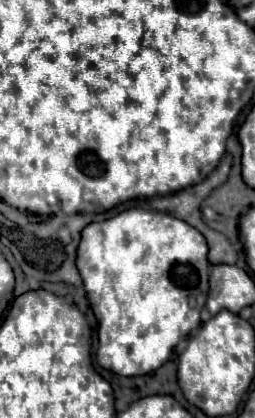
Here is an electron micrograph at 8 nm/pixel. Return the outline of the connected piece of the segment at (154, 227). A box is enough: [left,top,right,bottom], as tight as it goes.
[77,208,209,376]

